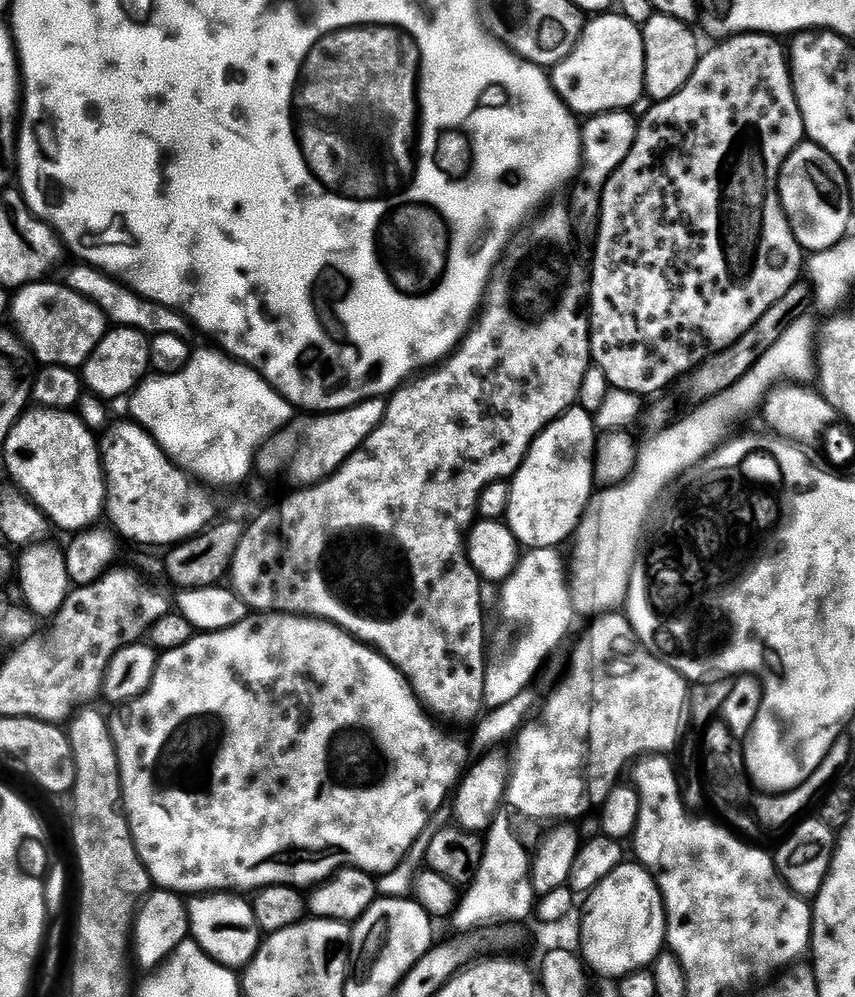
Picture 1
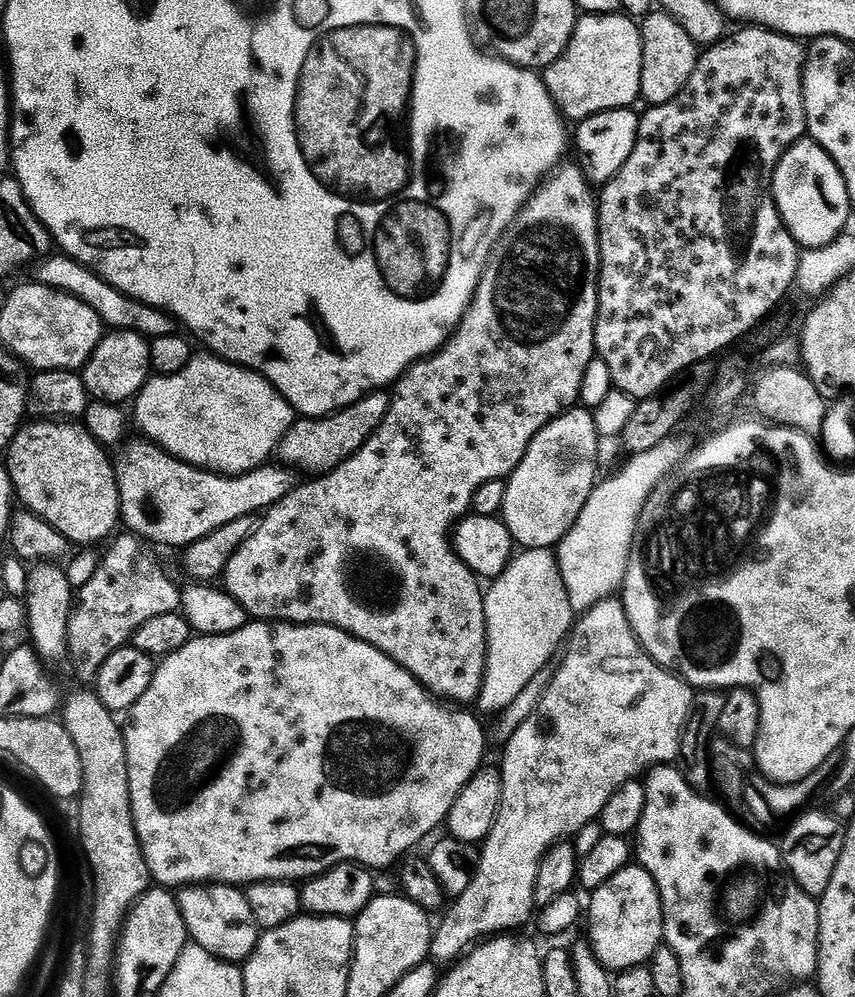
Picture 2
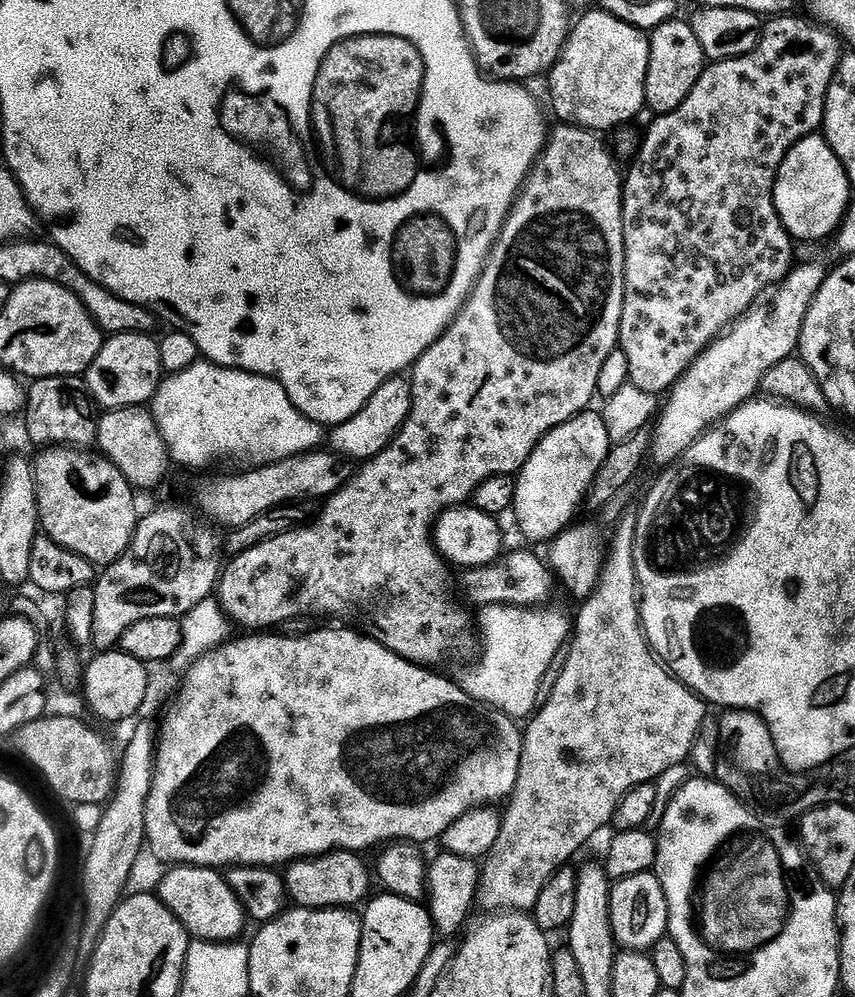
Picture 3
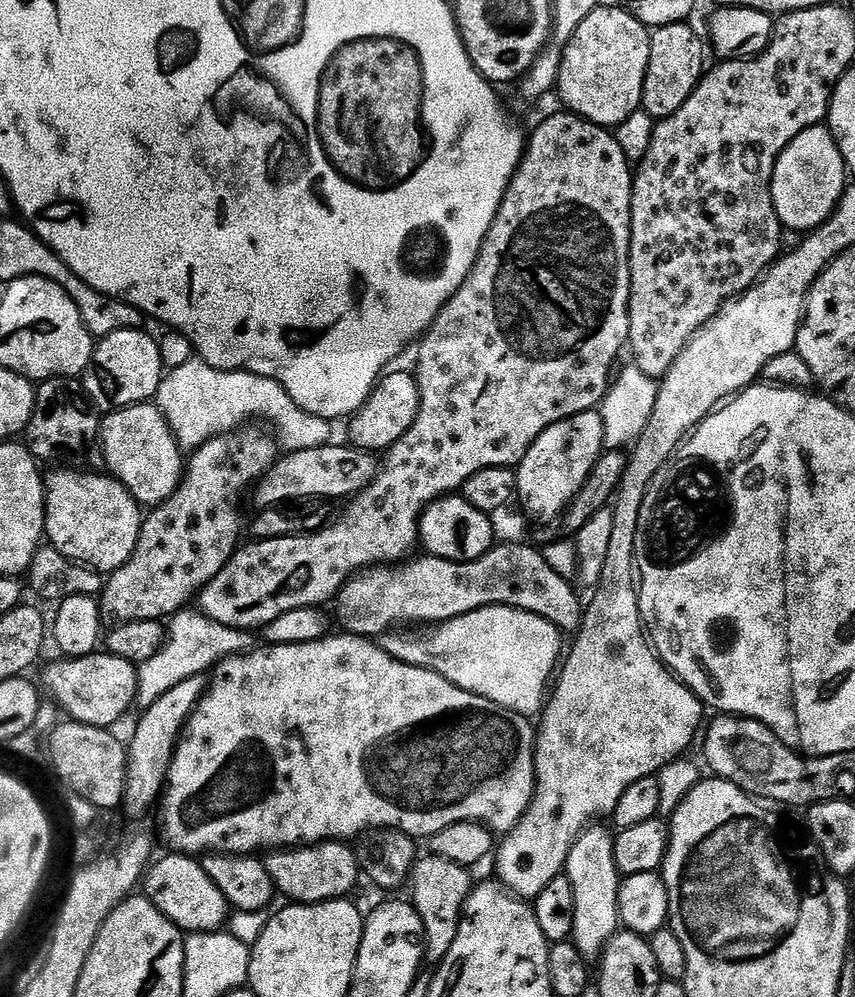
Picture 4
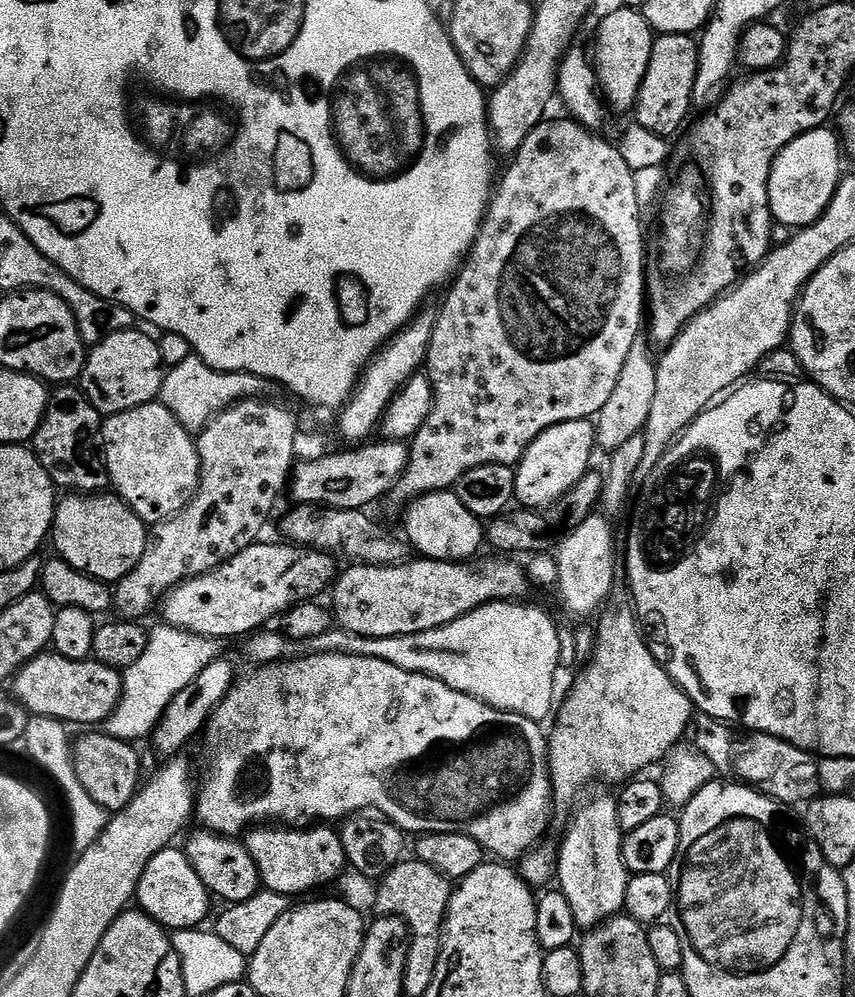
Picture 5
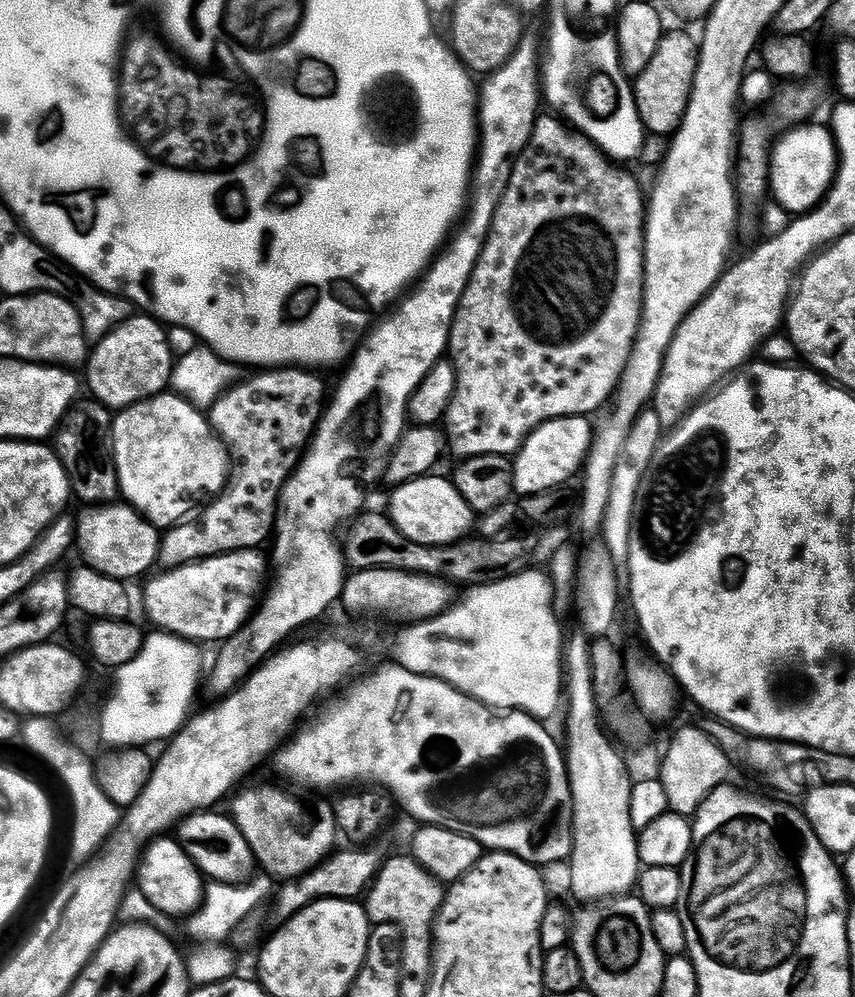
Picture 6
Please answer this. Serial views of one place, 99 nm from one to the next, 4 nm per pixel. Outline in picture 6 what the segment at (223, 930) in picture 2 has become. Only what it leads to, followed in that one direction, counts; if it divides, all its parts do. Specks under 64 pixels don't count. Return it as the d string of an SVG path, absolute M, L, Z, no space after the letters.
M157 838L143 849L138 861L138 882L139 880L140 892L158 911L165 912L171 918L184 918L196 912L204 899L205 877L175 838Z

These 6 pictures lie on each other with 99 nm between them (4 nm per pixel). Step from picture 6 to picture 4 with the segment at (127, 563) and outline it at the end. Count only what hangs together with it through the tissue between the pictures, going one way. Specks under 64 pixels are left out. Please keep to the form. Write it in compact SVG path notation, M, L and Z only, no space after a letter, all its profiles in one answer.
M76 470L80 472L48 472L46 476L46 522L44 523L44 535L47 543L53 548L57 548L66 558L76 561L78 564L84 565L85 568L93 569L101 574L111 574L117 572L122 565L128 563L128 559L134 554L134 550L138 546L138 538L140 537L140 526L142 523L142 508L136 503L136 499L128 493L126 485L120 483L119 480L108 474L97 474L92 470Z

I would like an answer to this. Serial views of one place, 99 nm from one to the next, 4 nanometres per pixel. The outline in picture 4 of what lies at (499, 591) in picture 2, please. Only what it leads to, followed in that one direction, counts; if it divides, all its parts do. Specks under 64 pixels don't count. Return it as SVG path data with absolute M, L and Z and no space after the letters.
M490 605L447 620L435 630L437 632L429 636L412 636L409 640L388 634L383 637L382 647L394 659L436 672L454 686L486 698L519 716L536 718L541 715L562 651L560 629L533 612L506 605Z

